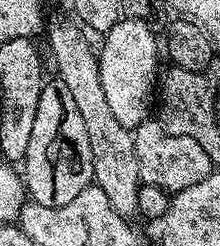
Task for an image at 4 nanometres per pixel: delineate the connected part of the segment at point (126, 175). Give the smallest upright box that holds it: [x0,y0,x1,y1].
[49,24,143,218]

